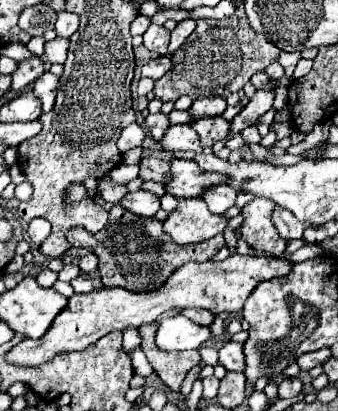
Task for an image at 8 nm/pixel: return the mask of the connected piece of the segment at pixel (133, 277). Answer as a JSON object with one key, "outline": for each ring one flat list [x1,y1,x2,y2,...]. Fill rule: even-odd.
{"outline":[[114,205,110,209,110,223,112,233,102,229,96,235,76,227,68,233,68,243,74,247,88,247,98,255,98,275,104,287,124,287,134,293,150,293,158,289,180,265,188,261,210,261,226,245,222,235,196,245,176,245,168,233,164,233,162,221,154,217,136,217,122,205]]}

